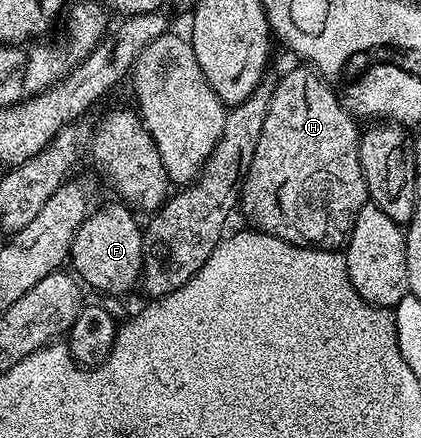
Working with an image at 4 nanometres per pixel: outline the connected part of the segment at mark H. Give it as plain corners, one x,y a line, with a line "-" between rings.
307,63
296,66
276,80
265,127
257,151
253,151
253,163
249,163
249,171
243,178
241,213
243,209
258,232
288,241
290,245
339,251
351,240
353,223
369,201
359,158
361,129
355,126
356,118
339,101
331,84
316,69

